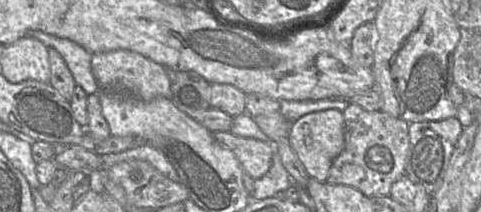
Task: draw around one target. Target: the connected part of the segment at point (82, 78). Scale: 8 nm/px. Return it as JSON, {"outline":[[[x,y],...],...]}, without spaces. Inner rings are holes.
{"outline":[[[39,30],[29,31],[27,37],[41,41],[48,49],[56,50],[65,61],[76,85],[81,87],[88,95],[99,92],[92,68],[92,54],[71,40],[55,37]]]}

